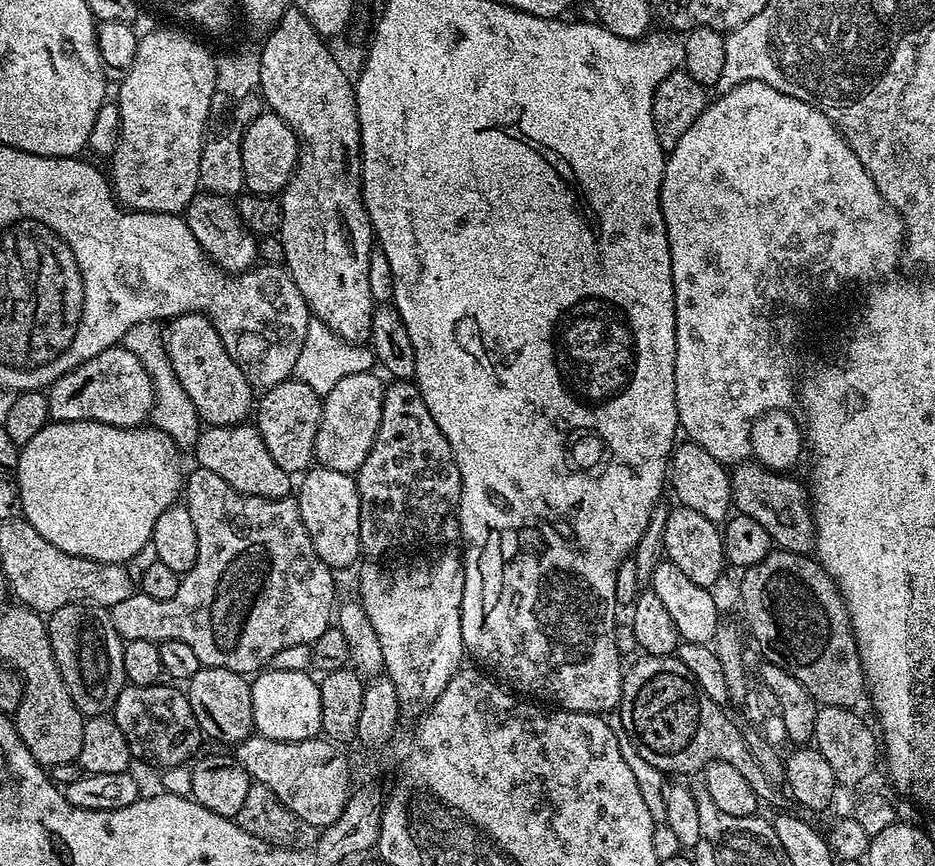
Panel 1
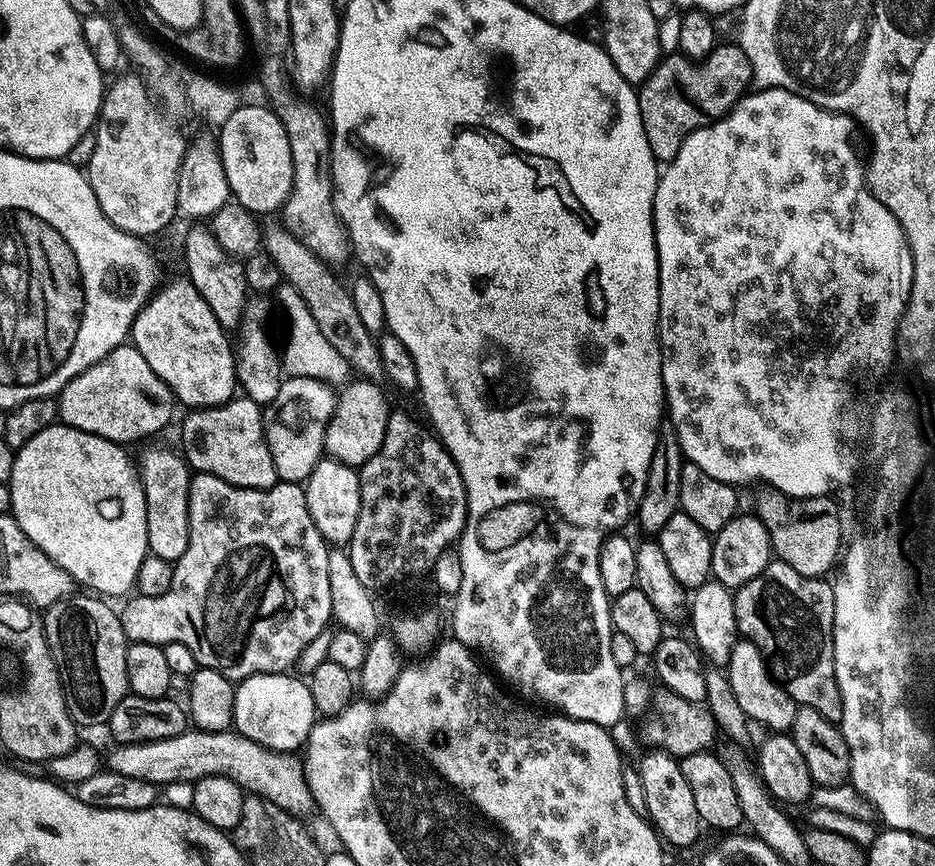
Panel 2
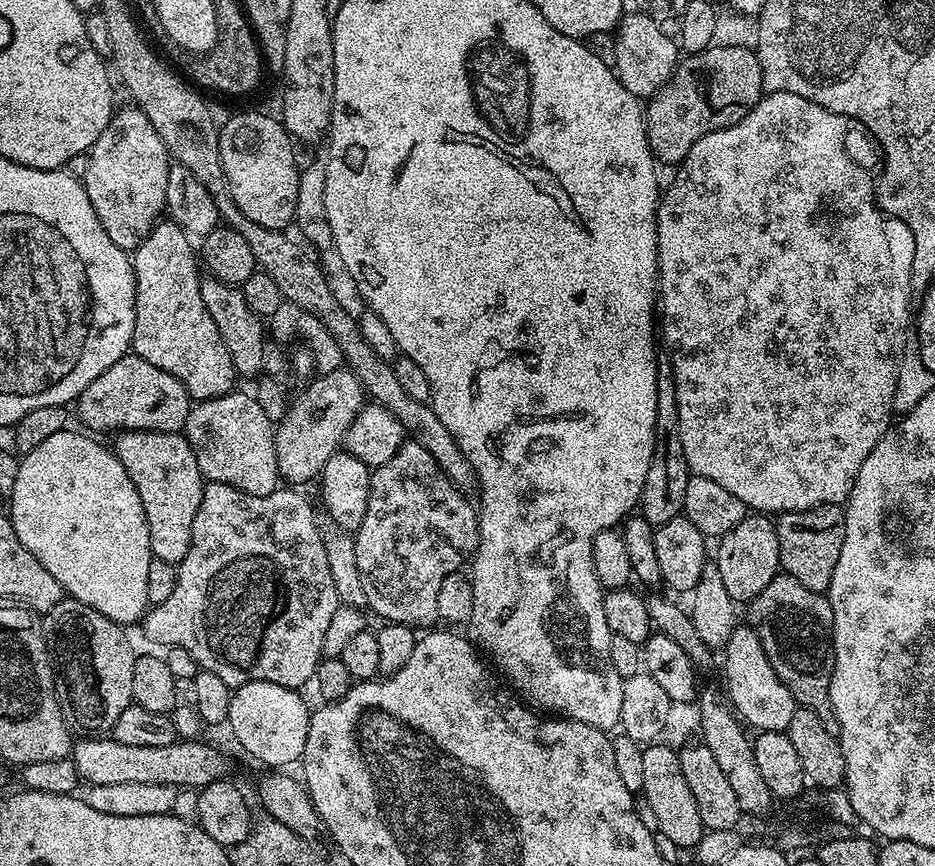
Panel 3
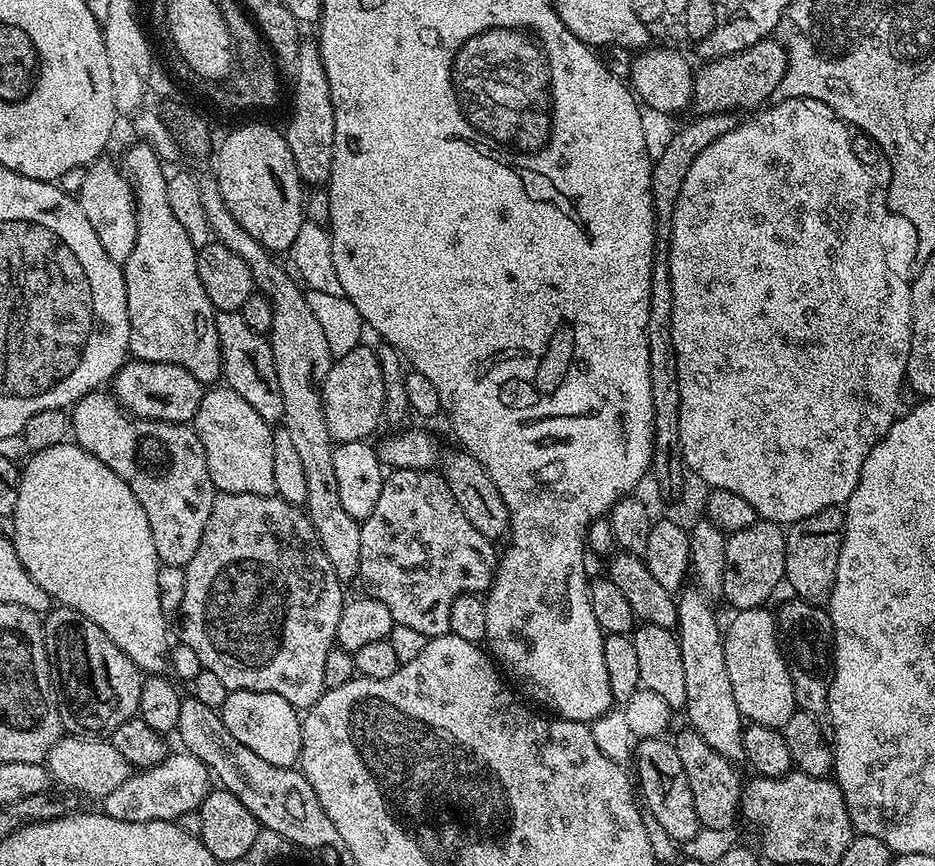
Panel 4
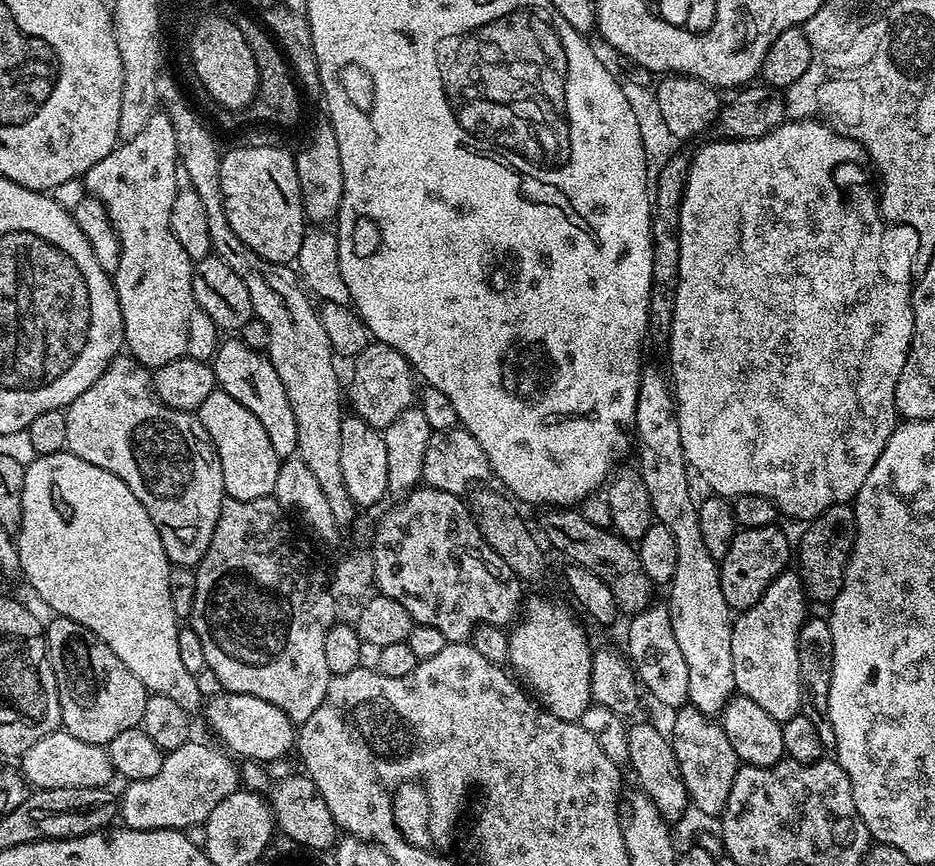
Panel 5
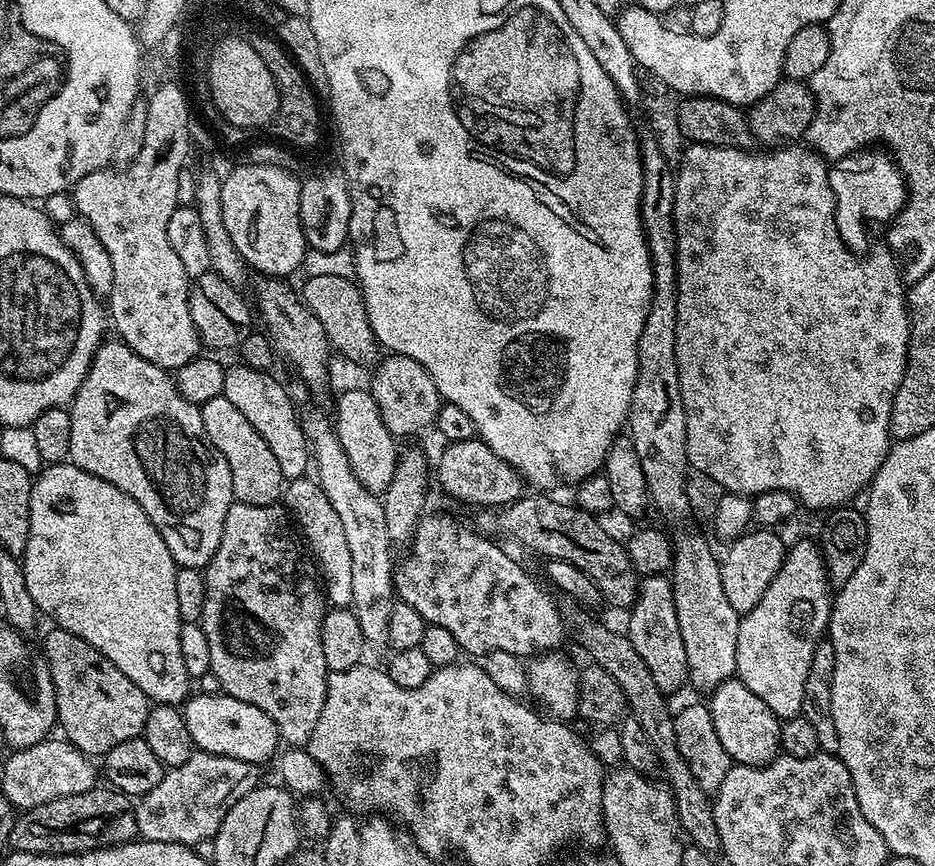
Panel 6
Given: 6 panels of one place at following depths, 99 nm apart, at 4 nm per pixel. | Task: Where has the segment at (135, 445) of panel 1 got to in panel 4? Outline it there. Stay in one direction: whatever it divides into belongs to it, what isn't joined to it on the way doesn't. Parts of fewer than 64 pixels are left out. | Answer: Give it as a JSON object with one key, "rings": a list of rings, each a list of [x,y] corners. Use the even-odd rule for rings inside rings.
{"rings":[[[75,442],[50,446],[46,450],[35,453],[31,459],[32,461],[28,465],[26,463],[23,465],[16,511],[10,517],[10,523],[12,523],[10,539],[16,548],[18,558],[26,566],[30,576],[38,582],[38,586],[42,586],[53,601],[59,602],[63,607],[73,608],[86,614],[86,618],[90,618],[90,622],[102,626],[102,630],[106,630],[109,638],[139,666],[141,673],[163,673],[170,664],[170,639],[168,640],[168,624],[164,621],[166,612],[165,609],[161,608],[158,598],[158,570],[162,564],[156,556],[154,538],[150,530],[150,522],[146,518],[146,510],[142,510],[142,506],[138,502],[138,498],[134,498],[130,486],[126,486],[126,482],[122,482],[122,478],[118,478],[118,474],[114,474],[114,470],[107,468],[98,457],[92,456]]]}

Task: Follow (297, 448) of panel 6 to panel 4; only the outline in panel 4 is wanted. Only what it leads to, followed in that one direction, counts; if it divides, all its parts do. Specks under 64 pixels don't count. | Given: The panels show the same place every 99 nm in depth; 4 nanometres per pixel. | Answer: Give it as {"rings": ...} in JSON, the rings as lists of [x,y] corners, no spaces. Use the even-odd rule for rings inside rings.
{"rings":[[[240,311],[216,313],[216,329],[220,343],[220,366],[222,380],[227,387],[233,388],[258,414],[271,425],[283,421],[282,390],[278,386],[278,374],[274,366],[274,354],[268,336],[258,334],[246,326],[246,318]]]}

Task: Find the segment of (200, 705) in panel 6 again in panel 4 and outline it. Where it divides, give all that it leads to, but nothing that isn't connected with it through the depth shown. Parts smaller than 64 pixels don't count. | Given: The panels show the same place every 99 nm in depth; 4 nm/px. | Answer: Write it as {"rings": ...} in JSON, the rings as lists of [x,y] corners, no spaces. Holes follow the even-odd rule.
{"rings":[[[229,692],[222,719],[233,741],[258,754],[258,758],[266,758],[266,762],[283,768],[293,767],[299,761],[302,720],[286,698],[273,692]]]}

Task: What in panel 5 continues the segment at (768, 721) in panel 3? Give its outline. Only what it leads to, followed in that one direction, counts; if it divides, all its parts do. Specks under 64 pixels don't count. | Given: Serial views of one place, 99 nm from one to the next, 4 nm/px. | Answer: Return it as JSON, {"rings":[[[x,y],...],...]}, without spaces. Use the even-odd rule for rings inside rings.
{"rings":[[[785,570],[762,594],[754,606],[735,617],[732,625],[730,654],[734,658],[736,692],[758,702],[770,718],[781,722],[800,715],[800,631],[809,619],[810,601],[804,591],[799,571]]]}

